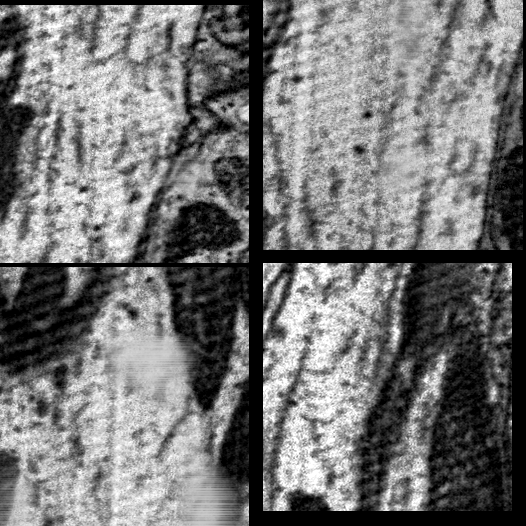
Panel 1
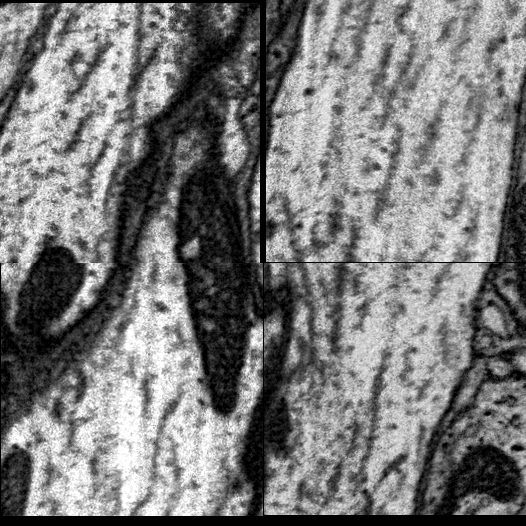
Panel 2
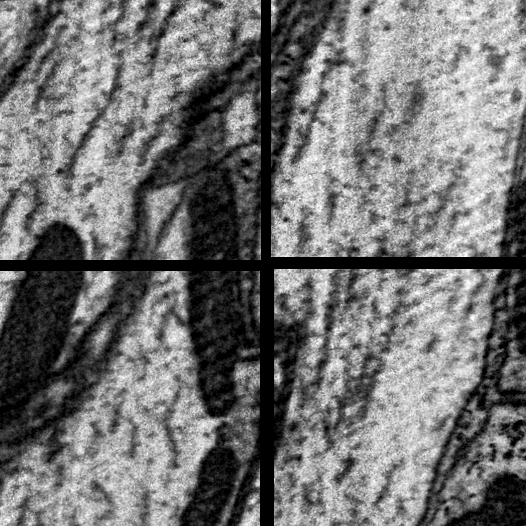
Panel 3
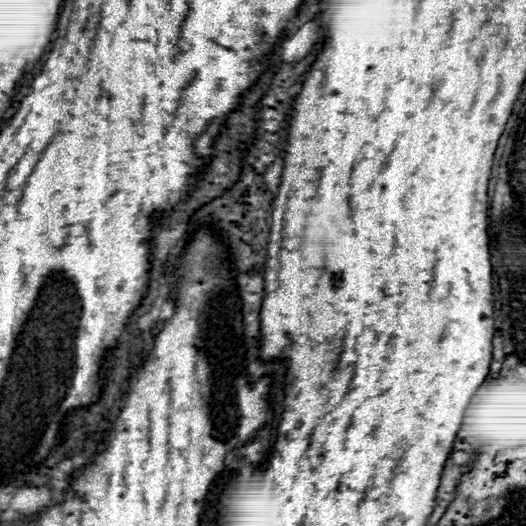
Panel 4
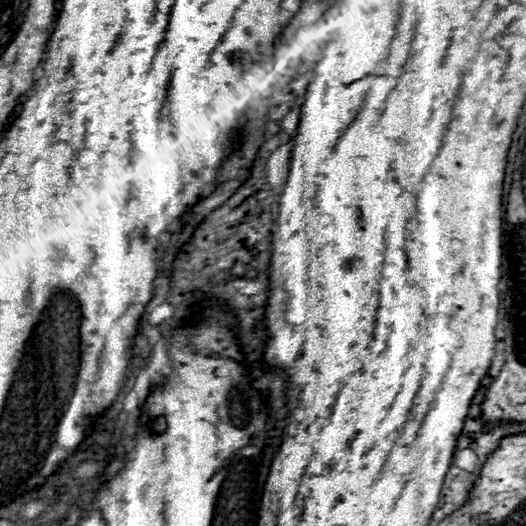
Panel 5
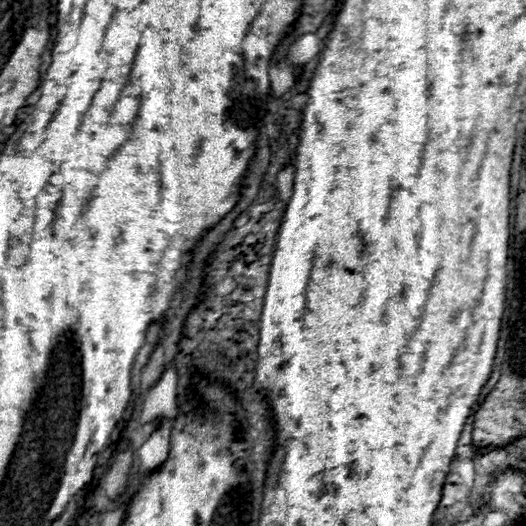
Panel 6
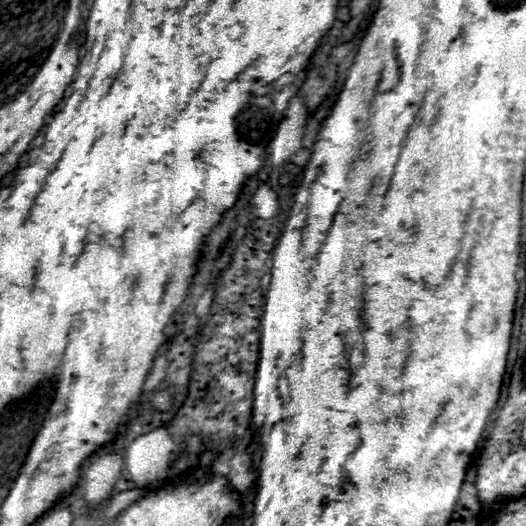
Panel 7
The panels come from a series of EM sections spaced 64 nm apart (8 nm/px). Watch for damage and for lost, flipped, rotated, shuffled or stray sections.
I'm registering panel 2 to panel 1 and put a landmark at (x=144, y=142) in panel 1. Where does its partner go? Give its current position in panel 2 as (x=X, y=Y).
(x=418, y=388)

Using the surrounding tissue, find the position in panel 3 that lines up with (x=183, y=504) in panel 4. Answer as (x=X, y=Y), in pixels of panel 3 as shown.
(x=176, y=474)

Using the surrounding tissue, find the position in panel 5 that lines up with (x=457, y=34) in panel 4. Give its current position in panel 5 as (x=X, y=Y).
(x=459, y=31)

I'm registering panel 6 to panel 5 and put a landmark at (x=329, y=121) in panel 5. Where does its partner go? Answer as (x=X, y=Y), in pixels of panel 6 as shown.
(x=324, y=135)

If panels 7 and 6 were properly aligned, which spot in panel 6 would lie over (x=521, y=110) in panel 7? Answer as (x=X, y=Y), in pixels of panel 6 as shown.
(x=511, y=91)

